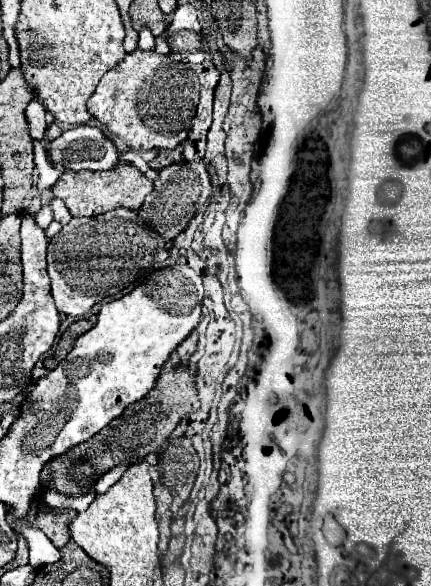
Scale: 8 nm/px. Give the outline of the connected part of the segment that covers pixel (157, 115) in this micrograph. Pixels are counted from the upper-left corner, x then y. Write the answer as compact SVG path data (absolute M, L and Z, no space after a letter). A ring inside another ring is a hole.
M132 51L124 57L116 69L108 71L100 83L96 85L96 91L88 99L88 111L94 119L102 123L102 127L114 135L120 137L126 145L130 145L136 151L148 151L148 149L174 149L178 143L182 143L188 137L188 131L192 127L192 119L196 115L198 105L198 93L200 83L198 75L192 71L190 65L180 65L172 61L166 55L158 55L156 51Z

